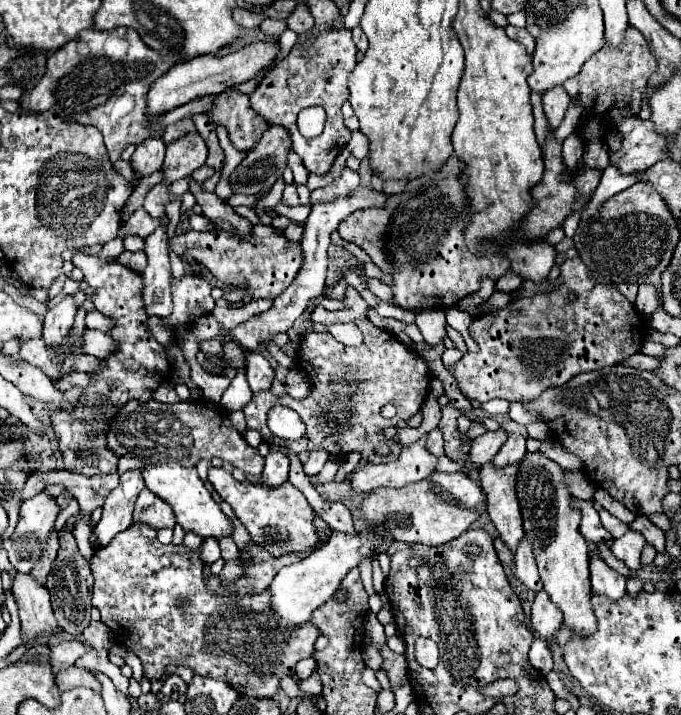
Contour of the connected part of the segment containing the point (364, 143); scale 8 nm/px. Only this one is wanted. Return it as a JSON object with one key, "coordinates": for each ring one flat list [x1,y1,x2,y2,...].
{"coordinates":[[354,131,352,139,348,141,348,149,352,151,352,155,356,157,366,157,368,155,368,137,362,131]]}

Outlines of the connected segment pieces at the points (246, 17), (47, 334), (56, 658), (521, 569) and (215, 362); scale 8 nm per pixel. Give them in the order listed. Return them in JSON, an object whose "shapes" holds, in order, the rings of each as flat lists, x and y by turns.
{"shapes":[[[236,9,234,11,234,19,236,19,236,23,240,23,242,27,246,27,246,29,252,29,252,27,258,27,264,19,266,19,266,15,262,15,262,13,252,13,252,11,246,11,246,9]],[[74,295,62,297,62,301,56,307,48,309,48,313,44,315,44,333,42,333,46,345,50,347,62,345,62,339,72,329,70,325,74,325,74,315,76,315]],[[62,641,60,645,48,647,48,649,50,649,48,661,50,661,50,667,54,669,54,673,74,665,76,659,86,653,86,647,82,641]],[[526,537,522,541,522,545,518,547,518,553,514,553,514,573,520,579,520,583,526,585,528,589,532,589,534,592,543,589,536,561,532,557,532,547,530,547]],[[226,341,222,345,222,355,208,355,208,361,212,365,210,373,214,375,222,375,224,369,238,371,246,367,246,349,236,341]]]}

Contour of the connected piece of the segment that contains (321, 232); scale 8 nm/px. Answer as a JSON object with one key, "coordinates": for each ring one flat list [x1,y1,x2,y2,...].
{"coordinates":[[358,185,350,195,346,197,336,197,332,201,320,201,316,205,312,205,312,213,306,221,304,227,304,235,302,235,302,249,304,249,304,265,300,269,300,273,296,275,296,279,292,281,290,287,284,289,284,293,280,293,272,307,260,315,254,315,252,319,240,323,238,327,230,329,230,335,234,335,234,339,238,343,242,343,246,349,250,351,266,351,266,343,272,341,272,337,276,333,286,333,294,321,302,315,302,311,306,309,308,301,314,297,320,297,324,293,324,279,326,279,326,267,328,267,328,247,330,247,330,235,336,231,338,223,342,219,346,219,350,213,358,211,358,209,366,209,366,207,384,207,386,205,386,195,382,191,374,191,368,189,364,185]]}

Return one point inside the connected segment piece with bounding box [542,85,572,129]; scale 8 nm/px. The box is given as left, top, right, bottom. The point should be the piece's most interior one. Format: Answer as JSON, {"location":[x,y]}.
{"location":[556,100]}

